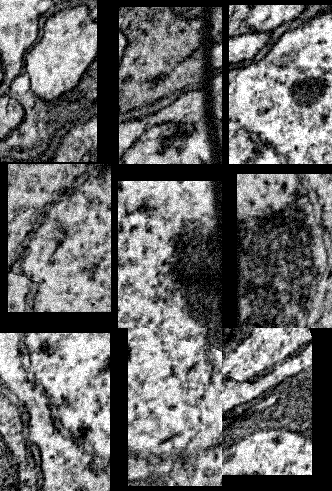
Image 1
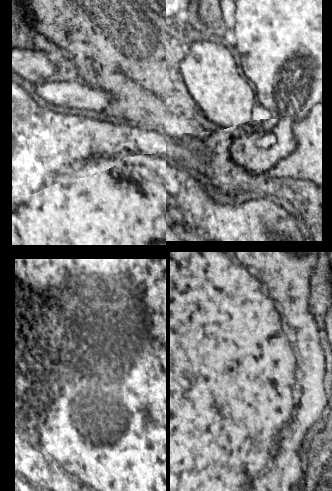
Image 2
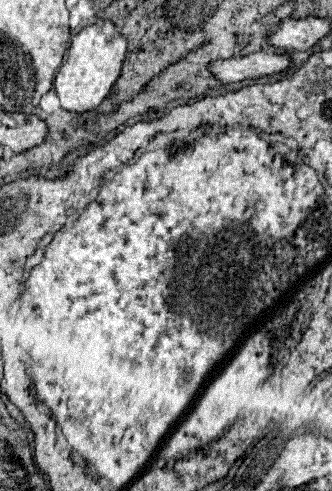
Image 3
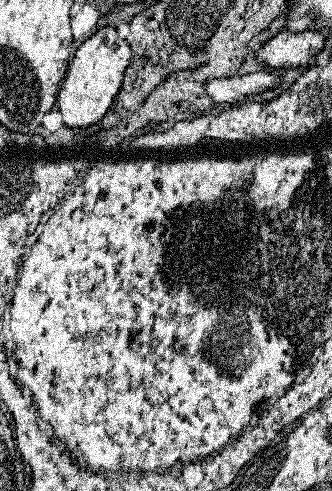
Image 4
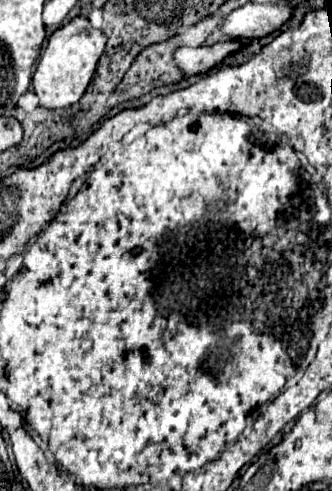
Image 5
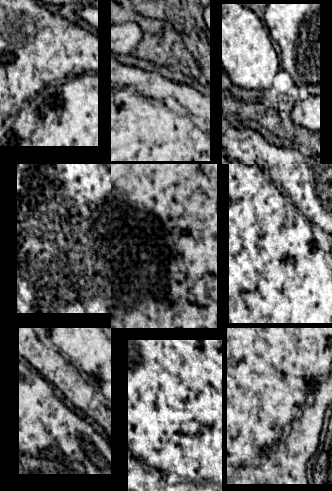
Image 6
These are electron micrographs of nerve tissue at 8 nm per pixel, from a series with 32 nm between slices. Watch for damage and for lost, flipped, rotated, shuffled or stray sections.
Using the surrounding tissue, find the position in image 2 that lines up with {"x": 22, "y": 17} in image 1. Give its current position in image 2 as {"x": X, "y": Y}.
{"x": 253, "y": 51}

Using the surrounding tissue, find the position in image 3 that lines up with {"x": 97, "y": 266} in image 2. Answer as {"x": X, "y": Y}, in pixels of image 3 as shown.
{"x": 219, "y": 221}

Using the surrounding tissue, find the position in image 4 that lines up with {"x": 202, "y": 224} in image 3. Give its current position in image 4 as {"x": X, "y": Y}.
{"x": 198, "y": 194}

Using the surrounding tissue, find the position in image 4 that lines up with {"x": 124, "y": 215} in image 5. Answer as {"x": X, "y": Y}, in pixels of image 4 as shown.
{"x": 140, "y": 187}

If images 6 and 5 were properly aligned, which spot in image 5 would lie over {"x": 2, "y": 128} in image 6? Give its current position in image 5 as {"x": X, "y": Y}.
{"x": 310, "y": 161}

